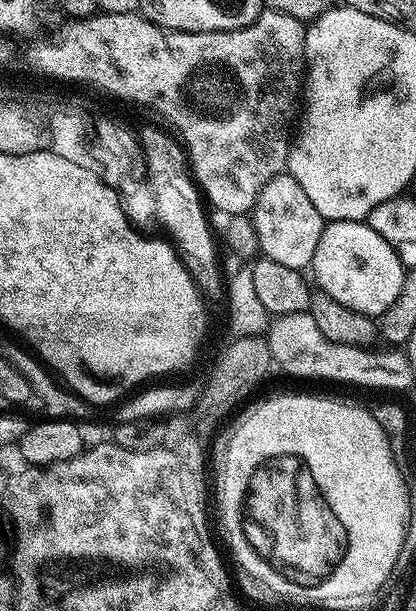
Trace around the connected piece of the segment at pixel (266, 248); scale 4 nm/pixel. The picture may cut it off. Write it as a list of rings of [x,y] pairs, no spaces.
[[[286,170],[269,178],[269,182],[265,182],[261,192],[257,194],[255,206],[249,215],[257,230],[259,251],[266,259],[281,262],[281,266],[310,269],[313,250],[317,250],[325,221],[317,206],[313,206],[309,194],[301,190],[301,182],[297,182],[297,178],[293,178]]]

